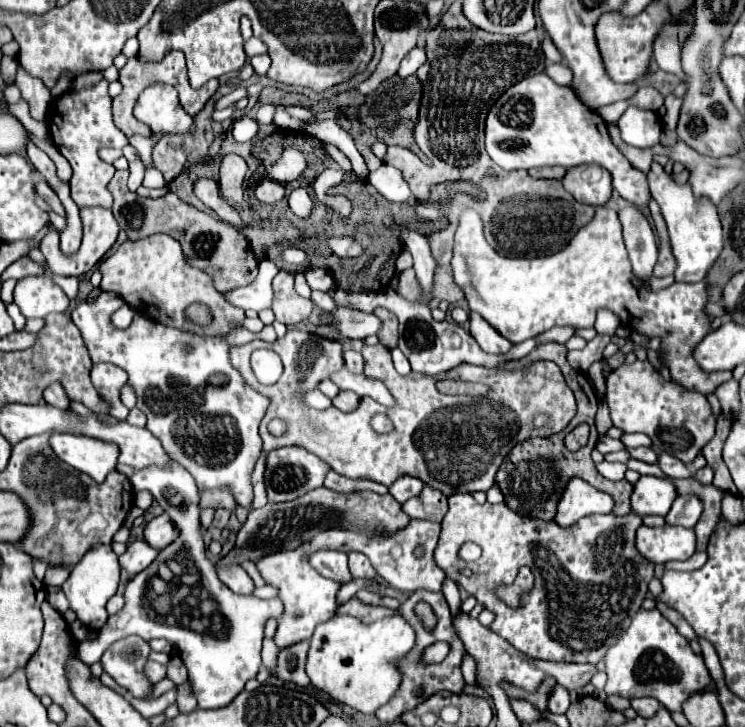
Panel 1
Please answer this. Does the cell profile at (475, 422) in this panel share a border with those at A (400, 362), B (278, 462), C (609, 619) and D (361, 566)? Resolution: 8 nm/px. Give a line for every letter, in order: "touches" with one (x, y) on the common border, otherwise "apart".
A: touches (394, 366)
B: touches (306, 450)
C: touches (460, 492)
D: apart

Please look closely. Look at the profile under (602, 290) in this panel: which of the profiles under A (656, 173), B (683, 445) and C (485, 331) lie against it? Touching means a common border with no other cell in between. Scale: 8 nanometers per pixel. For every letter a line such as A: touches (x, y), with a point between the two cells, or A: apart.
A: touches (689, 282)
B: touches (686, 388)
C: touches (492, 326)

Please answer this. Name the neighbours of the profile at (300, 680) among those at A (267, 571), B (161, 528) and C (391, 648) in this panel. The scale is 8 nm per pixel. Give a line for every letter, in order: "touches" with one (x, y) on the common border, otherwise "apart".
A: touches (294, 643)
B: apart
C: touches (305, 664)

